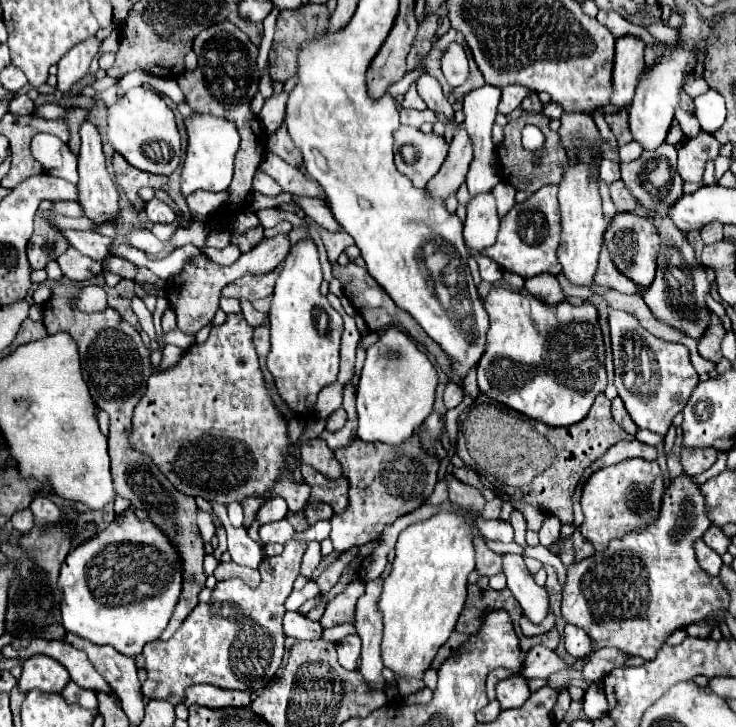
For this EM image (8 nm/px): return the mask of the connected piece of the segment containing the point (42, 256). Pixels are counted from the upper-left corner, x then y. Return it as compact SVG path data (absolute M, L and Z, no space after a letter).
M34 218L34 234L28 240L28 260L34 270L44 268L50 260L56 260L62 252L70 248L64 232L50 224L46 218Z

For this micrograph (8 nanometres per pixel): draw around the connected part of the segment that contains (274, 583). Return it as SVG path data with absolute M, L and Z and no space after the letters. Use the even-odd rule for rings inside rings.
M292 540L286 542L280 556L264 558L260 564L262 584L258 588L246 586L240 578L218 582L210 602L198 604L168 642L156 640L146 644L142 652L148 672L148 680L142 684L144 696L168 700L176 706L184 702L184 688L194 684L212 684L226 690L250 688L250 692L262 682L268 686L278 676L282 664L286 638L282 630L284 600L298 578L306 548L308 542ZM276 636L280 636L280 648L276 648Z

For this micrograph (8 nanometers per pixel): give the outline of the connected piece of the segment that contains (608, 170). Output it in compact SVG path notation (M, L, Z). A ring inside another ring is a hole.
M604 158L602 162L600 162L600 178L610 186L612 182L616 182L616 180L620 180L620 166L618 166L618 162L614 162L614 160L610 160L610 158Z

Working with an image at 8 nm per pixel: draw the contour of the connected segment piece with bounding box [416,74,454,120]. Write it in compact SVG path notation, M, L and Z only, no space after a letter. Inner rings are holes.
M424 74L424 76L418 78L416 84L418 84L418 94L420 94L420 98L428 104L430 110L442 112L442 114L446 114L448 120L454 120L454 110L452 110L450 102L444 98L438 80L434 80L434 78L430 78L428 74Z

